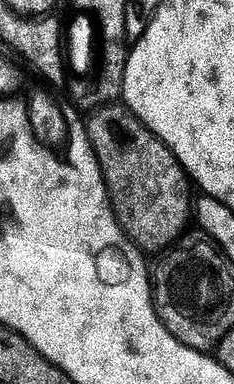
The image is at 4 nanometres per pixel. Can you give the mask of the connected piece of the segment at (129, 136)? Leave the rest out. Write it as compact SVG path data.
M125 106L97 109L89 117L88 131L106 179L110 206L123 232L146 254L161 254L183 239L185 228L192 224L192 181L170 147L153 136Z

